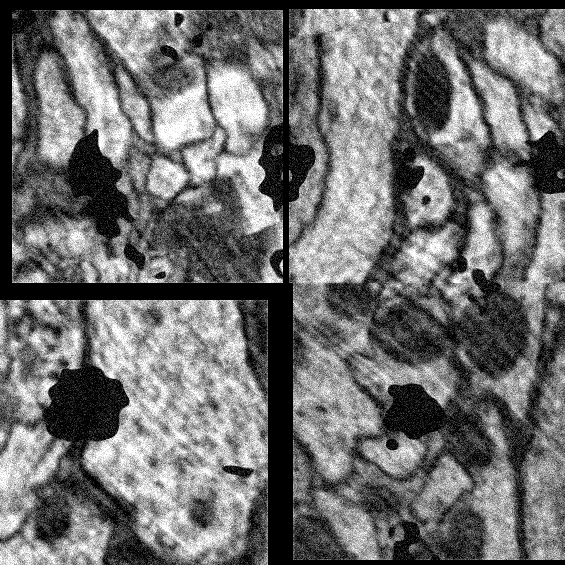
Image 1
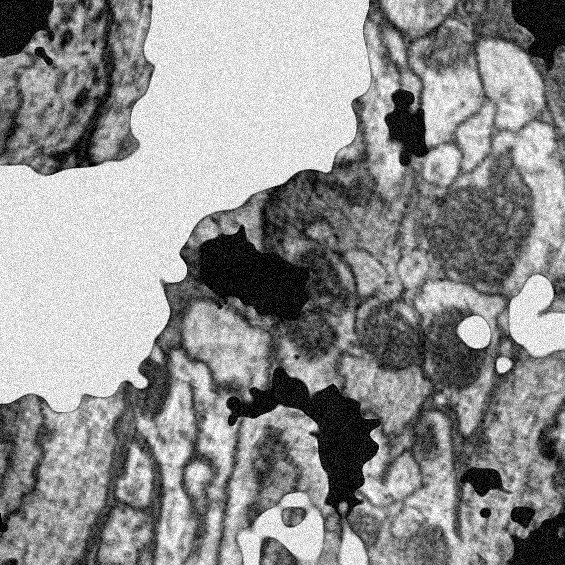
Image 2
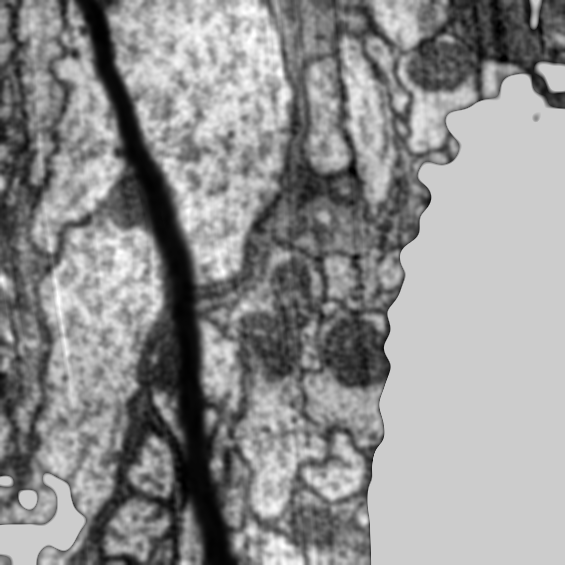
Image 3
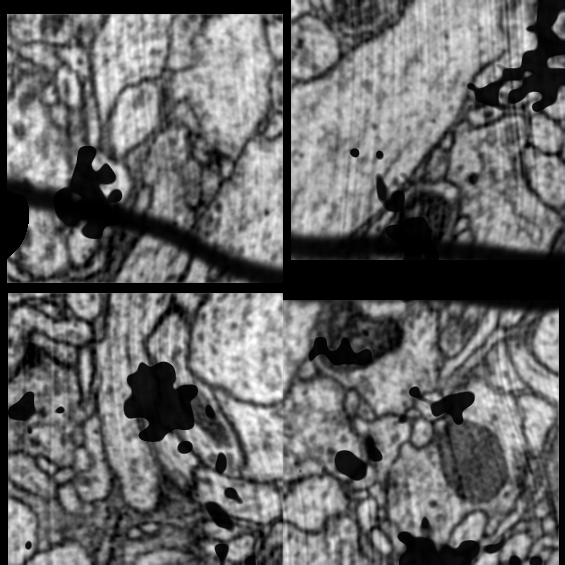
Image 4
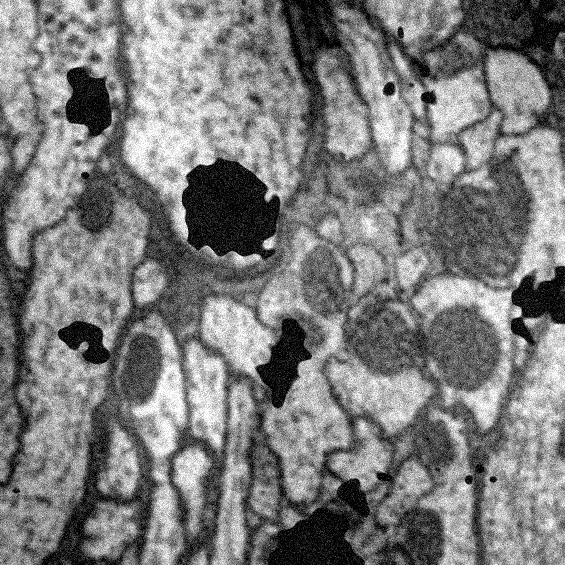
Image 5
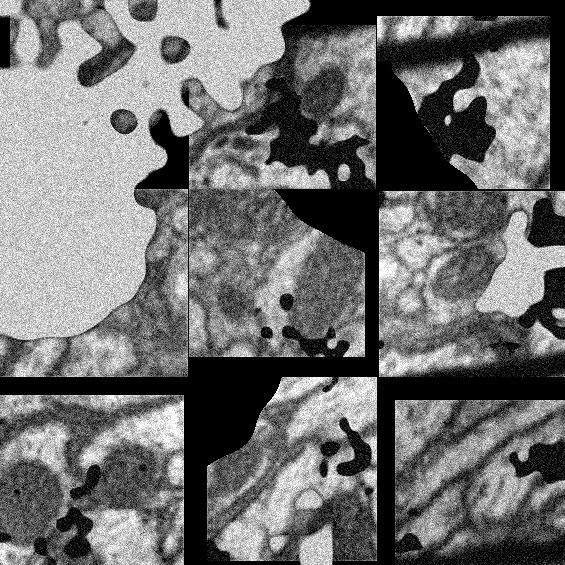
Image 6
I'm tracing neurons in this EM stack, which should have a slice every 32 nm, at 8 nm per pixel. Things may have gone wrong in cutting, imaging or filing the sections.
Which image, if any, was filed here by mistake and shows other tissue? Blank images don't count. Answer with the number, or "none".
4

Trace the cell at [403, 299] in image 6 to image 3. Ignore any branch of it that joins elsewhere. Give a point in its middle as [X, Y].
[307, 240]

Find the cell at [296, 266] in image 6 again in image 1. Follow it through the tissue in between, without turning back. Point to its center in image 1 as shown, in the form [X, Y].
[330, 546]

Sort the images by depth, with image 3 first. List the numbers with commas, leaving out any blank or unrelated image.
3, 2, 5, 1, 6

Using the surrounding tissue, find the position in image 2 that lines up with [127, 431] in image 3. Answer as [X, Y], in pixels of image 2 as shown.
[115, 449]

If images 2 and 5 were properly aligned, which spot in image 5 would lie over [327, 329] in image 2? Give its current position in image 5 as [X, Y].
[318, 333]

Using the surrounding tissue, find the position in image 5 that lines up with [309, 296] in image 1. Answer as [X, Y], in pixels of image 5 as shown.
[287, 287]

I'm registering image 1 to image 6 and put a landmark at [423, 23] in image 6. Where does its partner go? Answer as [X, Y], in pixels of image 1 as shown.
[72, 73]

